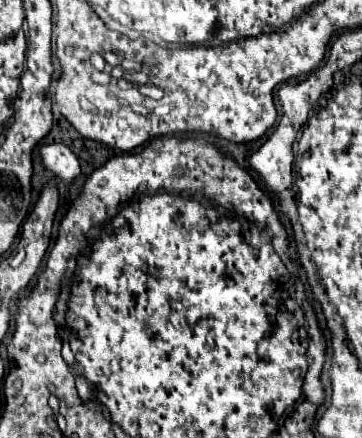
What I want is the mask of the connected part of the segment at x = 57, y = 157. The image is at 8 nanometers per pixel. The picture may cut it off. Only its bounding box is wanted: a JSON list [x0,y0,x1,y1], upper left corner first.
[40,143,80,183]

